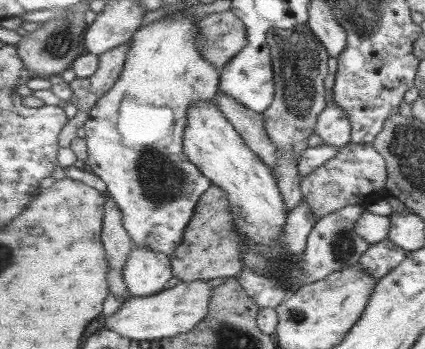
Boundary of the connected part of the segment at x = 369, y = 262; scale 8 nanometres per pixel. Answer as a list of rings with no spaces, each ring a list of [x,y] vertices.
[[[388,238],[372,244],[361,257],[360,263],[378,280],[405,260],[405,250]]]

